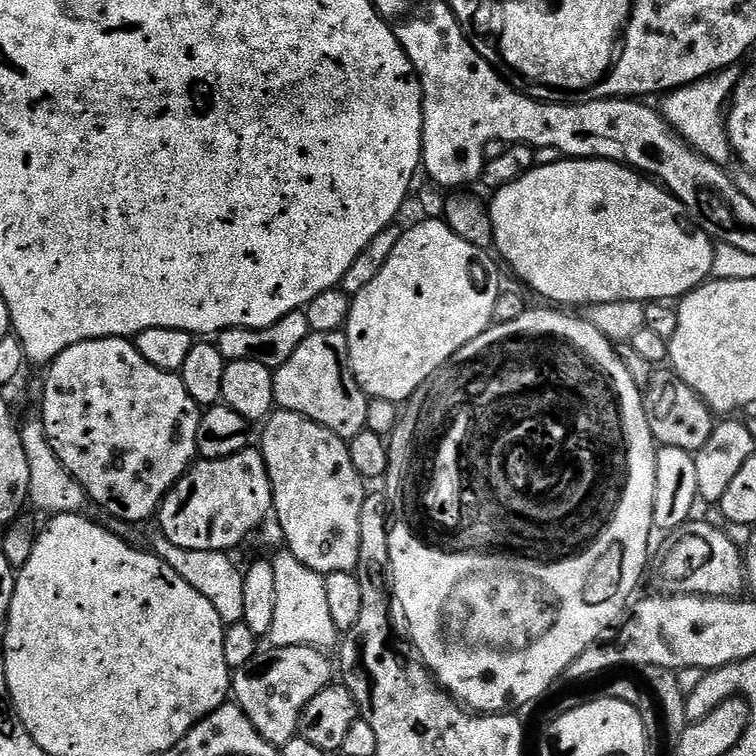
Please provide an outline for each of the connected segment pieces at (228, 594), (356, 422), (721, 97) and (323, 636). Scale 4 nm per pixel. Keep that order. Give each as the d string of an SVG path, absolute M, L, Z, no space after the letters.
M150 524L145 527L145 530L149 549L155 552L160 560L165 561L184 582L189 582L194 590L198 590L214 606L226 626L243 621L243 587L245 586L243 571L232 562L233 557L229 553L210 550L184 550L174 546L159 526Z
M343 331L309 334L306 342L302 342L302 346L294 350L294 355L281 368L273 371L272 381L277 409L302 414L326 426L326 430L338 434L346 442L353 440L356 435L366 429L369 397L360 388L360 383L354 378L352 367L348 364L348 337Z
M739 67L724 68L716 75L706 77L705 80L698 80L685 88L667 93L663 97L664 105L659 105L658 111L664 117L664 121L671 128L675 128L682 139L707 160L725 162L724 160L733 159L732 144L728 140L726 109L729 107L741 75Z
M281 550L271 557L274 566L274 626L270 626L267 639L273 648L286 646L306 646L321 650L335 649L338 633L334 618L330 618L330 606L326 599L326 582L320 573L302 566L298 558L287 550Z

